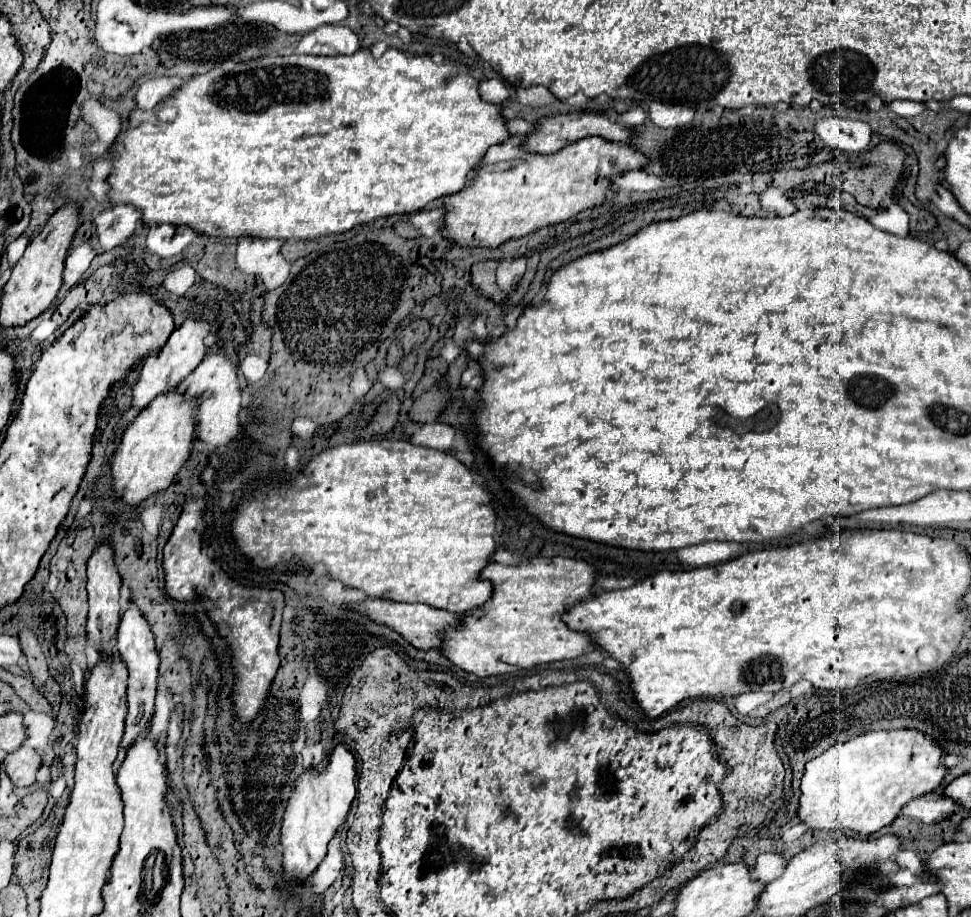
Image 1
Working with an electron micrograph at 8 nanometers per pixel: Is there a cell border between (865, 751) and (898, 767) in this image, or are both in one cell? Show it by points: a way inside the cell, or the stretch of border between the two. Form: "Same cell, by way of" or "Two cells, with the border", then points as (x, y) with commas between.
Same cell, by way of (882, 762)

